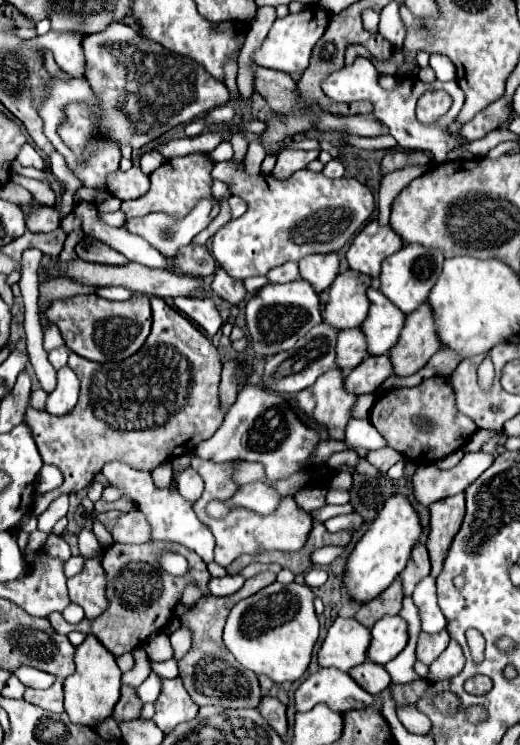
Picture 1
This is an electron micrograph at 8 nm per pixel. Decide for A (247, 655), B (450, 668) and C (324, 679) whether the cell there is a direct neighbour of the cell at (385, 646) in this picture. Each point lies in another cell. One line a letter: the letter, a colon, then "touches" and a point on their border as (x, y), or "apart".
A: apart
B: apart
C: apart

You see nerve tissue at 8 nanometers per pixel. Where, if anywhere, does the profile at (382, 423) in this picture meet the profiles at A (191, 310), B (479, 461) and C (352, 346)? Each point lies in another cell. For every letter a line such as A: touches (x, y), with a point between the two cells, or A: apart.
A: apart
B: touches (426, 463)
C: apart

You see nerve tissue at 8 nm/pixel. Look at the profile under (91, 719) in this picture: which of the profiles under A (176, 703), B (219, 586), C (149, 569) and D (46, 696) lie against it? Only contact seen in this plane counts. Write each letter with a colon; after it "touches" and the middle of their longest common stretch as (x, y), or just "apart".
A: apart
B: apart
C: touches (102, 644)
D: touches (63, 696)

